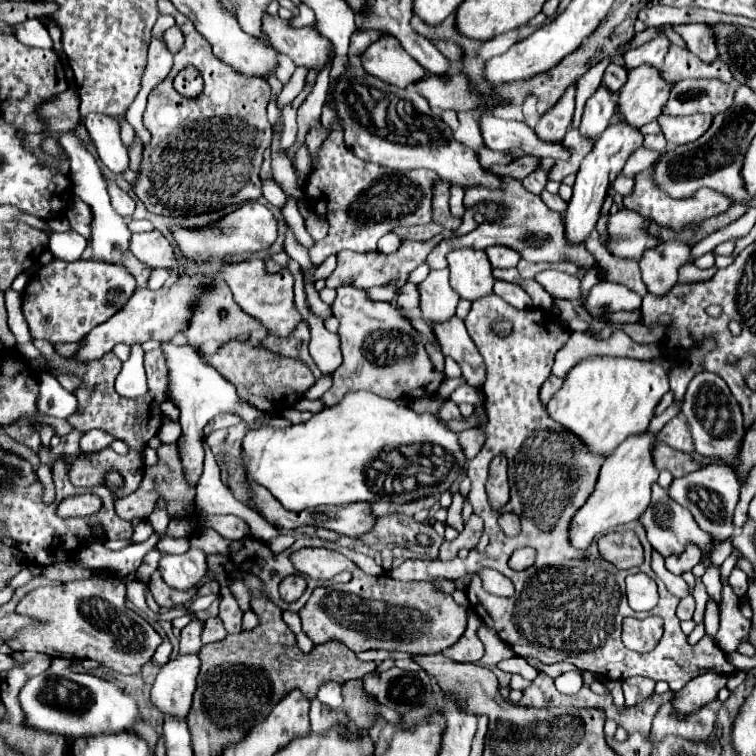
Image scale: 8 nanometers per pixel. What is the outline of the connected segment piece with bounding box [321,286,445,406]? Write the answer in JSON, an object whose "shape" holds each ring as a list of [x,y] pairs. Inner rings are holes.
{"shape":[[[341,286],[337,288],[333,316],[339,320],[343,362],[333,372],[333,386],[321,396],[325,406],[337,404],[353,390],[367,390],[389,400],[409,400],[437,394],[445,376],[433,370],[425,344],[399,308],[389,302],[369,300],[367,290]]]}

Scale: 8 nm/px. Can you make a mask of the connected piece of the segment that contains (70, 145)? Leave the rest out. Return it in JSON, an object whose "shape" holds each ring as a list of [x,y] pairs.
{"shape":[[[65,132],[61,136],[61,146],[71,158],[71,180],[73,180],[75,196],[79,196],[85,204],[89,204],[91,214],[93,214],[91,236],[89,236],[89,246],[93,250],[91,258],[93,260],[103,260],[107,264],[121,264],[121,256],[129,248],[131,230],[127,228],[127,220],[123,216],[119,216],[115,212],[115,208],[111,206],[109,192],[107,192],[107,180],[103,178],[97,160],[85,148],[81,148],[81,140],[77,138],[75,132]]]}

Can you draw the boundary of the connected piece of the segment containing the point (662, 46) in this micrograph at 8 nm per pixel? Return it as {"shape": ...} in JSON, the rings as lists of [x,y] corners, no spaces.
{"shape":[[[655,36],[653,40],[645,42],[643,46],[639,48],[633,48],[631,52],[627,52],[625,56],[625,62],[629,68],[635,68],[635,66],[641,66],[641,64],[651,64],[651,66],[661,66],[663,64],[663,58],[669,50],[671,42],[663,36]]]}

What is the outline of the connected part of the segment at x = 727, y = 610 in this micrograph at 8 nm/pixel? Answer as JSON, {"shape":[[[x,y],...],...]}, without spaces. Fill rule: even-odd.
{"shape":[[[723,582],[723,602],[721,602],[721,626],[715,636],[715,642],[725,654],[731,654],[737,650],[741,638],[749,634],[751,620],[743,618],[737,608],[737,596],[731,592],[731,588]]]}

